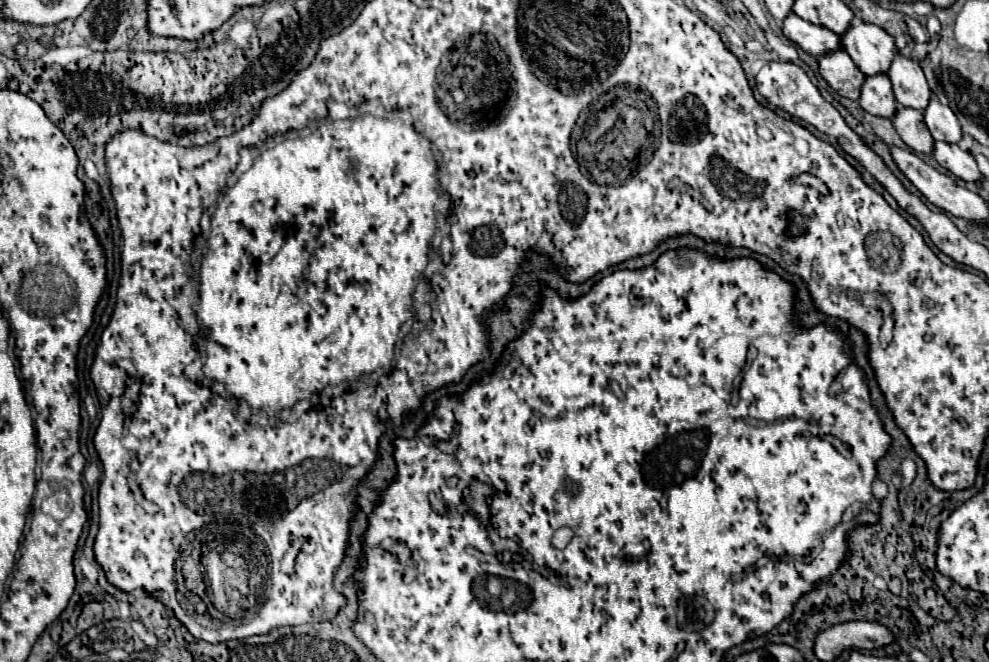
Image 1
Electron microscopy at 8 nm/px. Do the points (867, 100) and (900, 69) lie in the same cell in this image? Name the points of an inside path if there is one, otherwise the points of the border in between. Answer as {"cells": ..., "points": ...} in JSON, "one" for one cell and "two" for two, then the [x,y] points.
{"cells":"two","points":[[887,74],[890,77],[891,83],[893,84],[895,99],[897,100],[899,107]]}

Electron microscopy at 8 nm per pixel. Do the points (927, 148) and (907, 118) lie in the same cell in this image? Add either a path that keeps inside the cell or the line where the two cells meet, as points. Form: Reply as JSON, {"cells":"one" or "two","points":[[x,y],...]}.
{"cells":"one","points":[[913,133]]}

